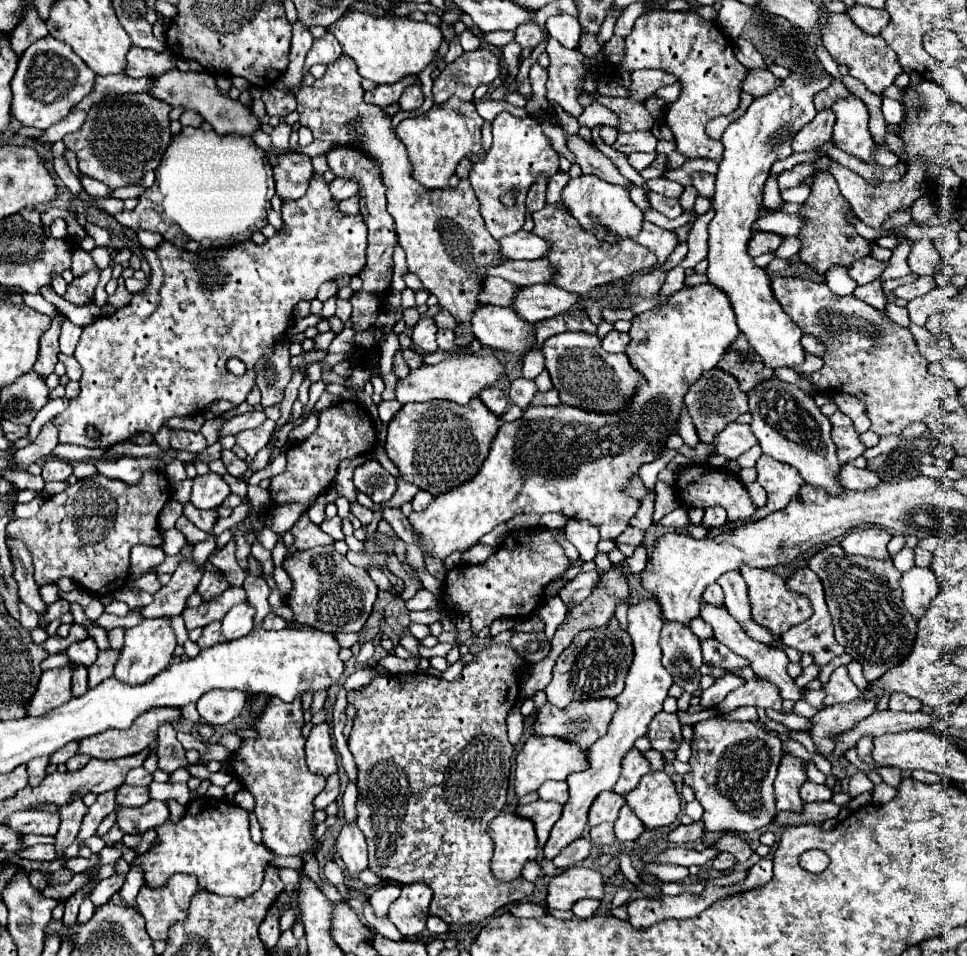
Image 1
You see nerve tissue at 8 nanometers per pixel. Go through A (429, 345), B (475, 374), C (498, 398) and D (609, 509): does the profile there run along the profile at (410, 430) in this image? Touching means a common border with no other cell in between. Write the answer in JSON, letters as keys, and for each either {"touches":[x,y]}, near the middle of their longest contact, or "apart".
{"A":"apart","B":{"touches":[442,399]},"C":{"touches":[488,407]},"D":{"touches":[478,469]}}

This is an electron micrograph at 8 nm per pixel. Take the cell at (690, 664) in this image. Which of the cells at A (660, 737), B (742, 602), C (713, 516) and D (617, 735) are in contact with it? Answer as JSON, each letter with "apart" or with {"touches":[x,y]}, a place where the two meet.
{"A":"apart","B":"apart","C":"apart","D":{"touches":[661,651]}}

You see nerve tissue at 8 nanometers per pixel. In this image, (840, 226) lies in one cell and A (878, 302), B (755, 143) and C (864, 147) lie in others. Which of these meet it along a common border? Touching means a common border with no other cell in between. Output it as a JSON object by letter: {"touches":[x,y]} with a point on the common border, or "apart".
{"A":"apart","B":"apart","C":"apart"}

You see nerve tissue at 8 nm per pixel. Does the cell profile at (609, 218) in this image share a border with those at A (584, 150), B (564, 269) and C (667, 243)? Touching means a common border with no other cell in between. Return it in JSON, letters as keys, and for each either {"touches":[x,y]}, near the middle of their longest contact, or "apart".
{"A":{"touches":[606,181]},"B":{"touches":[590,232]},"C":{"touches":[640,230]}}

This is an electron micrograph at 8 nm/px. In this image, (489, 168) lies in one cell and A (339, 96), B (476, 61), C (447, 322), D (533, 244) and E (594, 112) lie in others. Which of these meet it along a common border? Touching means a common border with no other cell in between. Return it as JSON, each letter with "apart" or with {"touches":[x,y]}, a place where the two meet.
{"A":{"touches":[480,211]},"B":"apart","C":"apart","D":{"touches":[509,234]},"E":"apart"}

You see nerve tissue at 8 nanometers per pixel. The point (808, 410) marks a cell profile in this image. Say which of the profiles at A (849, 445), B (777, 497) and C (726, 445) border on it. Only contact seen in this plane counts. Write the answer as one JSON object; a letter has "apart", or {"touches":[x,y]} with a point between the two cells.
{"A":{"touches":[835,447]},"B":{"touches":[787,465]},"C":{"touches":[753,433]}}

